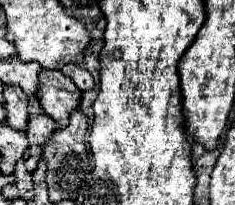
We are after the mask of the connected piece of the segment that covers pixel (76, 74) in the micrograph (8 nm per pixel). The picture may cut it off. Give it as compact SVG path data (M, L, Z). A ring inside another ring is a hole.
M62 64L62 70L74 80L74 84L84 92L84 90L90 90L94 86L94 80L90 76L88 70L84 70L82 66L78 64Z

